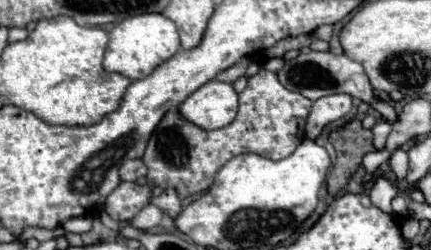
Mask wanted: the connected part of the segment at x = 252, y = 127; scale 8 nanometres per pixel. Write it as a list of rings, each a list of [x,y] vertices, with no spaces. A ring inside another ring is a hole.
[[[260,70],[248,80],[248,86],[240,92],[240,108],[236,120],[220,130],[202,130],[196,124],[180,116],[178,110],[166,112],[148,140],[144,152],[144,164],[148,166],[146,186],[134,182],[120,182],[120,186],[106,198],[104,210],[116,222],[132,220],[148,202],[152,186],[176,188],[180,198],[210,188],[216,172],[234,156],[254,152],[270,160],[282,160],[290,156],[304,140],[304,124],[310,114],[312,102],[298,92],[286,90],[274,72]]]

